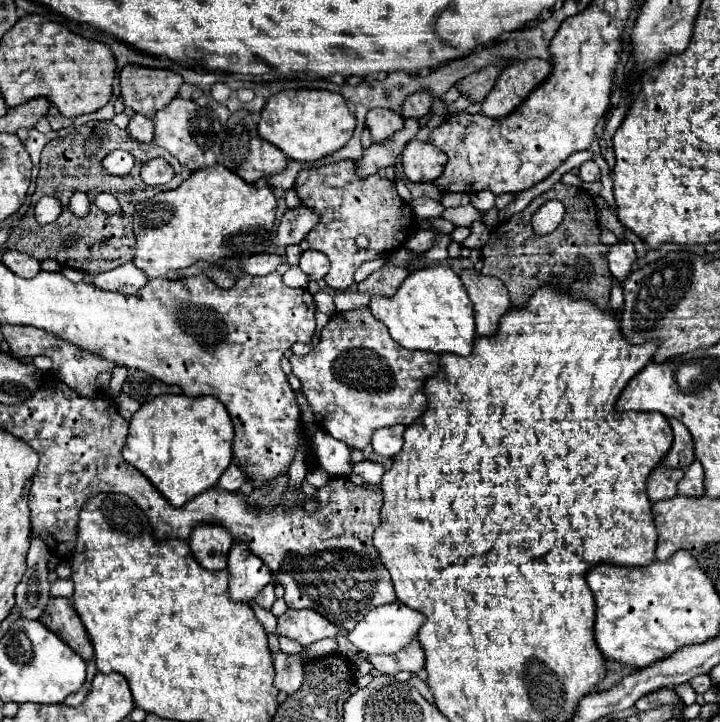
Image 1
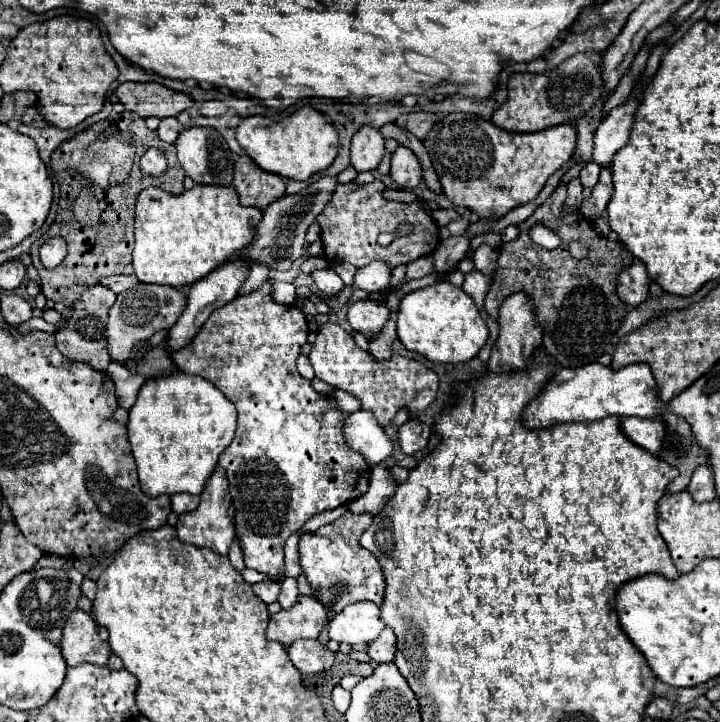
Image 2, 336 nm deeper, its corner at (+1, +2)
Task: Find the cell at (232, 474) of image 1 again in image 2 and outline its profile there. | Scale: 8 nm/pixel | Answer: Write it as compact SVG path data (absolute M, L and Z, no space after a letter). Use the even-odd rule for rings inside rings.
M178 493L178 495L172 495L172 509L182 515L182 513L190 513L196 509L200 501L200 495L188 495L188 493Z

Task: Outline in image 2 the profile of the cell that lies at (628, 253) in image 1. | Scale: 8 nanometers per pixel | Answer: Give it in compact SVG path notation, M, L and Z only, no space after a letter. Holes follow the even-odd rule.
M634 259L618 273L618 297L628 305L638 305L648 295L648 273L642 261Z

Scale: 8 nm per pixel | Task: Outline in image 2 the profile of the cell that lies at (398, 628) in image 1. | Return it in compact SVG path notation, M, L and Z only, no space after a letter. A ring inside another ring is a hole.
M370 601L344 607L328 623L330 639L348 645L368 645L374 641L386 625L380 619L380 607Z

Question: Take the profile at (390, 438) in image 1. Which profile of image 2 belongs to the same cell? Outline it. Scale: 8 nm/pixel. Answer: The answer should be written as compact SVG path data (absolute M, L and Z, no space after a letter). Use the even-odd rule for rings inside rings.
M408 419L408 421L398 429L400 449L402 449L406 455L414 455L414 453L426 449L430 435L432 435L432 429L430 429L426 423L422 423L420 419Z

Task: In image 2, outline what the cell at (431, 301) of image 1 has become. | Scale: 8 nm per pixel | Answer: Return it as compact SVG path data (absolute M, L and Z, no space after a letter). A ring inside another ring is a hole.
M448 281L434 283L424 289L408 293L400 301L398 315L398 339L410 351L418 351L434 363L462 363L478 355L488 339L488 327L480 317L470 295Z

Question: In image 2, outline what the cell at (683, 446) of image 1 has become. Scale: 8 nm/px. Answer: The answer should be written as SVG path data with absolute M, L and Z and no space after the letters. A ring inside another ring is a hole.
M626 417L622 419L624 435L646 451L658 455L662 451L662 441L666 435L666 425L662 419L642 419L642 417Z

